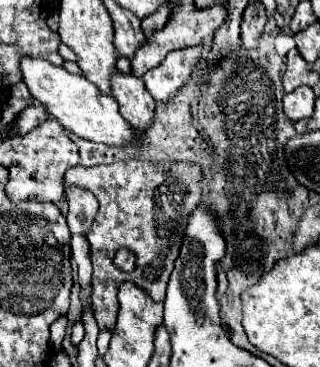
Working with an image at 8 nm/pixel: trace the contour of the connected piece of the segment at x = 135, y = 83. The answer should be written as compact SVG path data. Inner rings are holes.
M121 72L111 76L111 92L119 102L121 116L135 128L143 130L153 118L155 100L143 86L141 78L123 76Z

